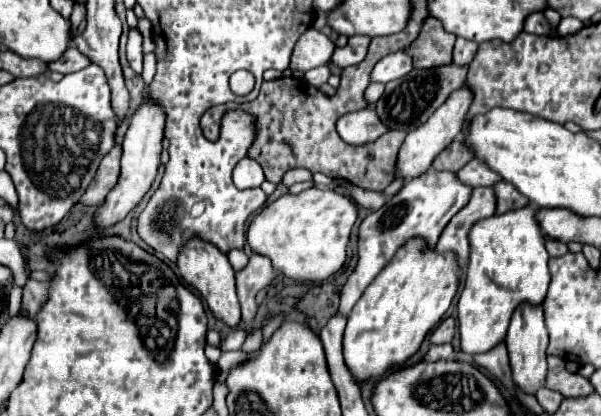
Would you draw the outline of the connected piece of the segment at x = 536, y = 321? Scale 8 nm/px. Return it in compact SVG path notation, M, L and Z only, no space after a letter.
M521 304L515 310L505 344L507 344L507 350L509 350L511 376L513 376L515 386L525 394L535 396L535 392L545 386L545 378L547 378L545 350L547 350L547 344L549 344L549 336L547 336L547 330L545 330L545 318L543 318L541 306L529 308L529 304Z

